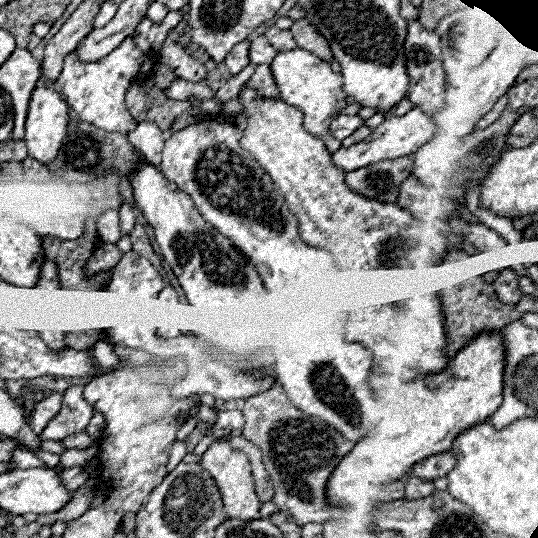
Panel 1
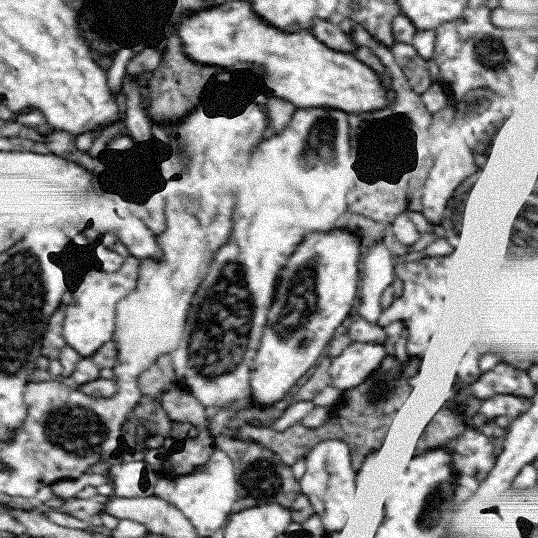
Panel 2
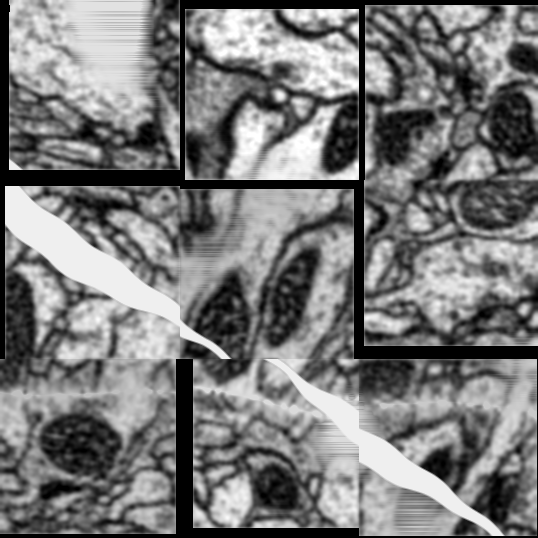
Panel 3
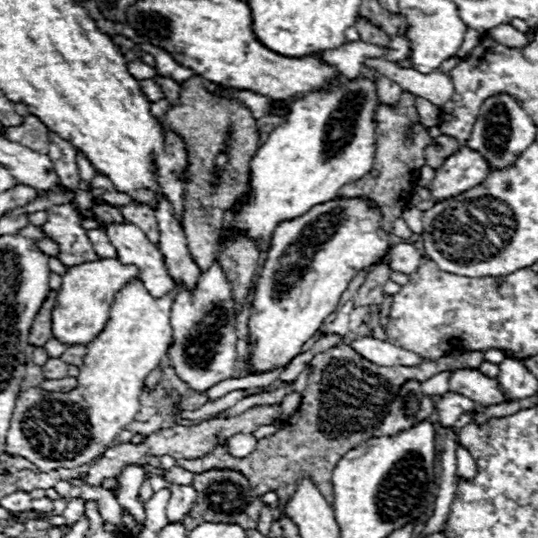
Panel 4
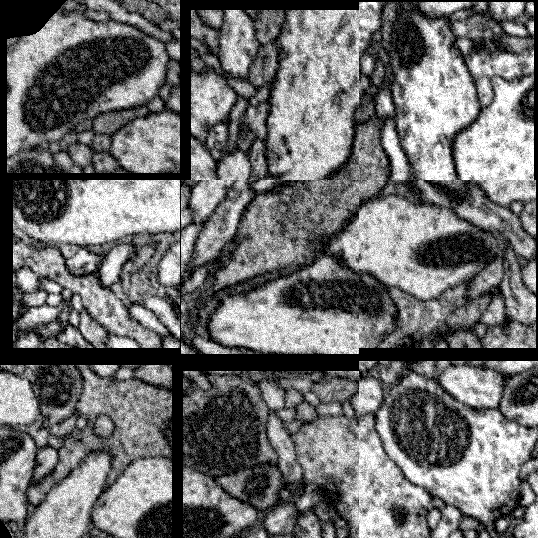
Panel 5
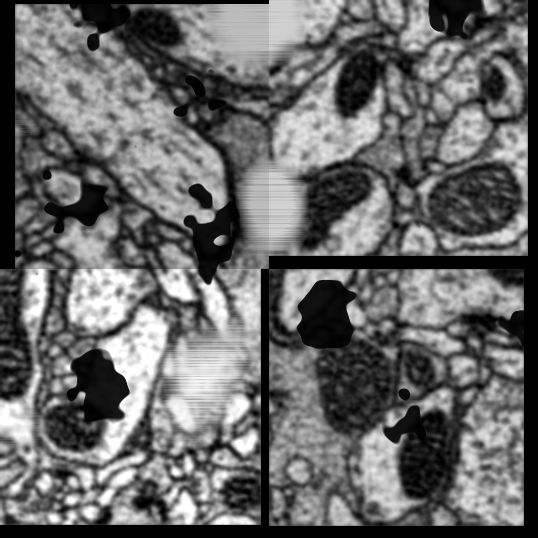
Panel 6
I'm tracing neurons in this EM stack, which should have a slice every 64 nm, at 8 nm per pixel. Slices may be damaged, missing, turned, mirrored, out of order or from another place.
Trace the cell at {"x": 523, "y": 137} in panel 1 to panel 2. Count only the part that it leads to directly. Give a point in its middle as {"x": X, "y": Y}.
{"x": 34, "y": 120}

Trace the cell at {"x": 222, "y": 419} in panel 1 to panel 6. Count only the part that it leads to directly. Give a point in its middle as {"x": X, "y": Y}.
{"x": 419, "y": 242}

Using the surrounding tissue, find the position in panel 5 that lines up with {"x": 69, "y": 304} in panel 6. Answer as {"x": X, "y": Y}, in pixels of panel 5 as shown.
{"x": 134, "y": 125}

